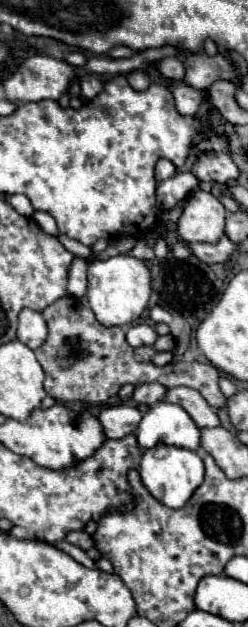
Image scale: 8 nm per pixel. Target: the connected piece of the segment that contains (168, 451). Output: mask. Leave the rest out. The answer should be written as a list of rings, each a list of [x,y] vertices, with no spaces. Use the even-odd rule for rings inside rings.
[[[156,444],[152,450],[142,452],[140,476],[142,476],[142,484],[158,502],[162,502],[168,508],[182,508],[192,496],[192,492],[202,484],[204,464],[198,452],[168,444]]]

